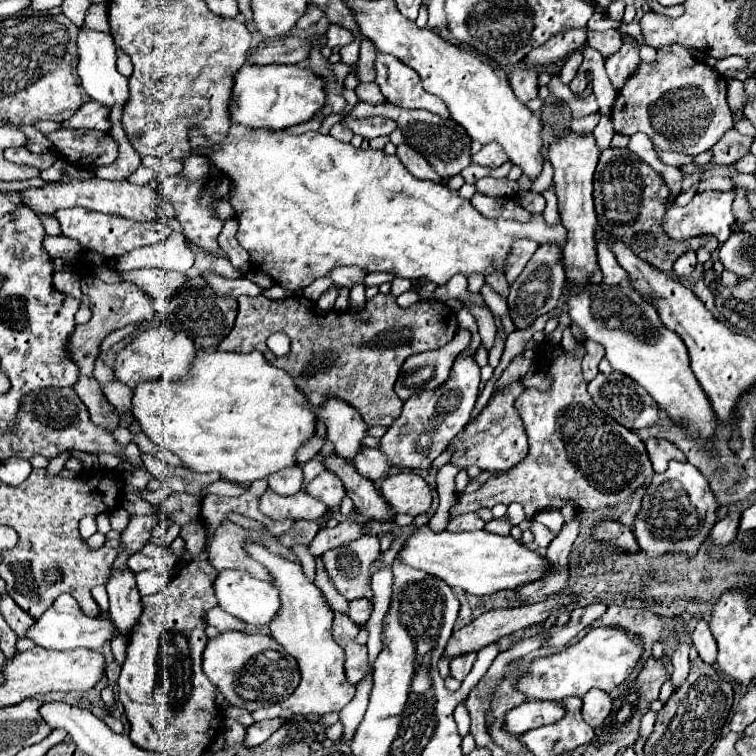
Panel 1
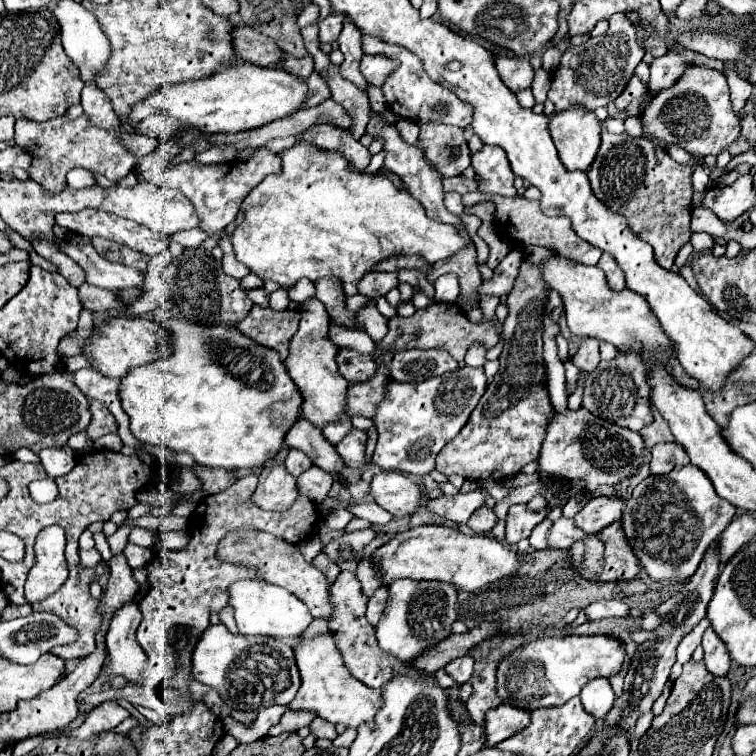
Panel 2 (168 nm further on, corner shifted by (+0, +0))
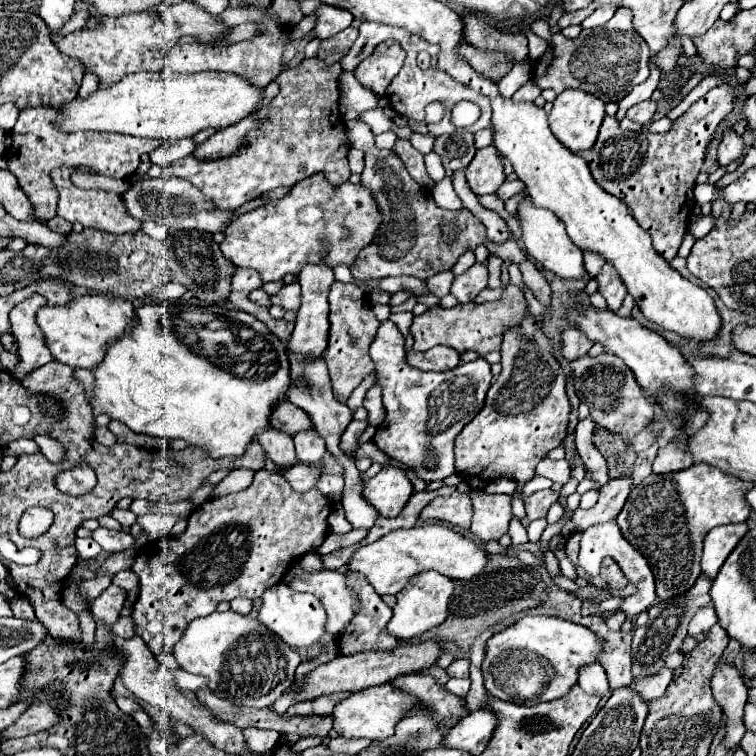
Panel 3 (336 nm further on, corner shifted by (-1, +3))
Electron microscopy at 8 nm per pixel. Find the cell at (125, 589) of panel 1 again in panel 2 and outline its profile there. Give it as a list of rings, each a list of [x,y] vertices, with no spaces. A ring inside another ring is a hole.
[[[136,601],[124,603],[118,613],[114,613],[110,621],[110,629],[106,635],[106,647],[110,651],[110,665],[102,671],[104,677],[110,673],[124,675],[128,683],[140,683],[146,653],[136,643],[136,629],[140,625],[142,613]]]

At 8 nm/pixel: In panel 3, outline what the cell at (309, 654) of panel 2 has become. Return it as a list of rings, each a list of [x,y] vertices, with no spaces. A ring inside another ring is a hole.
[[[381,684],[381,686],[371,686],[367,690],[361,690],[353,696],[349,696],[347,700],[343,700],[341,704],[335,706],[333,716],[335,716],[335,724],[333,728],[337,730],[339,736],[343,738],[369,738],[369,740],[385,740],[389,736],[395,734],[395,724],[411,710],[417,708],[425,708],[431,718],[435,718],[435,710],[431,706],[427,706],[423,700],[409,696],[409,692],[403,692],[399,688],[393,688],[391,684]]]

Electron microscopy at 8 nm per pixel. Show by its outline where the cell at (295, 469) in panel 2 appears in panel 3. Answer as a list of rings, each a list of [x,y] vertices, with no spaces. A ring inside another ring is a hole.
[[[313,428],[307,432],[297,432],[293,438],[295,438],[295,448],[297,448],[297,460],[301,464],[317,464],[321,456],[327,452],[323,438]]]

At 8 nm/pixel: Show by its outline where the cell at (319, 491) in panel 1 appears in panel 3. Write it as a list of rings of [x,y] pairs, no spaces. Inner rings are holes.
[[[293,464],[293,468],[285,468],[281,472],[281,476],[297,492],[305,492],[305,490],[315,488],[319,474],[321,474],[321,470],[317,466],[307,466],[307,464]]]

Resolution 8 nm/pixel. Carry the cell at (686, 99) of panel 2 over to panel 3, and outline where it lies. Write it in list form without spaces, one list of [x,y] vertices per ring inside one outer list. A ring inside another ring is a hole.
[[[725,130],[723,134],[723,142],[719,146],[719,166],[727,166],[739,158],[743,158],[743,140],[737,132],[733,130]]]

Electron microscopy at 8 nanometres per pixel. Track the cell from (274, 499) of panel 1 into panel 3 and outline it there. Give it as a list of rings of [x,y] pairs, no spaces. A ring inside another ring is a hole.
[[[267,428],[267,430],[261,432],[259,442],[265,448],[267,456],[281,470],[285,470],[285,468],[289,468],[289,466],[293,466],[297,462],[295,460],[295,446],[293,446],[293,436],[291,434],[279,432],[277,428]]]

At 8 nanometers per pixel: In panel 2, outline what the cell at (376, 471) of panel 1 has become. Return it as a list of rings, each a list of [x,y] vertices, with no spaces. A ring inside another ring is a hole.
[[[352,429],[338,445],[336,445],[338,453],[342,455],[342,459],[346,461],[348,467],[352,469],[362,469],[368,465],[366,459],[366,431],[358,431]]]

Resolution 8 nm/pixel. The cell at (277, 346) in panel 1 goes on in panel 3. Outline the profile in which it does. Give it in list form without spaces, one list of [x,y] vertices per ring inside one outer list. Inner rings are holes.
[[[319,262],[315,266],[305,266],[299,274],[299,284],[301,284],[301,308],[297,312],[297,320],[295,320],[295,330],[289,338],[287,348],[291,352],[301,352],[313,358],[321,358],[323,350],[327,348],[327,334],[329,334],[329,302],[327,302],[327,294],[331,290],[331,284],[335,282],[333,270],[325,264]]]

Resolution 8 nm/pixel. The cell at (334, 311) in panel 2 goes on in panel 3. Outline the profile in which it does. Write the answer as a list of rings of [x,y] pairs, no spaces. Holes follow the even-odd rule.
[[[335,282],[329,292],[329,304],[331,304],[331,314],[329,314],[331,330],[329,330],[327,350],[323,352],[323,360],[329,366],[333,394],[339,402],[345,404],[351,392],[361,384],[361,380],[375,370],[375,364],[369,358],[369,346],[381,322],[375,318],[367,294],[355,282],[351,284]]]

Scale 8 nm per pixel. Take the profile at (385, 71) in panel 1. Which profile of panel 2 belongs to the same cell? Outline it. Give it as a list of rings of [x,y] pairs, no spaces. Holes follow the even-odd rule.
[[[370,35],[362,37],[362,51],[368,55],[390,55],[390,59],[398,59],[398,69],[390,73],[390,79],[386,79],[386,83],[382,85],[384,97],[386,97],[386,105],[390,111],[394,111],[398,117],[422,123],[422,121],[438,121],[438,123],[446,123],[446,125],[456,125],[456,127],[466,127],[472,121],[472,109],[468,105],[464,105],[460,99],[456,99],[456,95],[434,83],[426,71],[422,69],[422,63],[416,55],[412,55],[408,49],[398,47],[398,45],[390,45],[384,43],[380,39],[374,39]],[[430,85],[430,87],[428,87]],[[436,107],[444,107],[446,113],[438,113]]]

